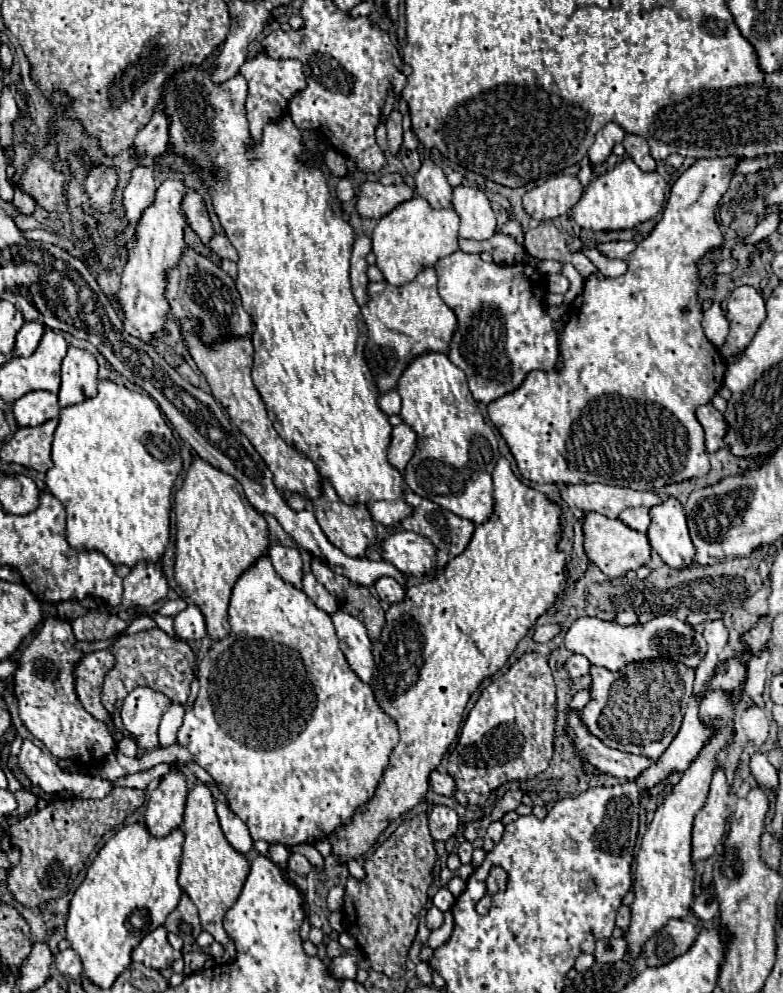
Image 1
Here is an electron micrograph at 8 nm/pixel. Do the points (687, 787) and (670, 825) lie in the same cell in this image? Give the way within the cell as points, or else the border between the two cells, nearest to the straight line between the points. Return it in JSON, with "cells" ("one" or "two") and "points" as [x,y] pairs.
{"cells":"one","points":[[670,803]]}

